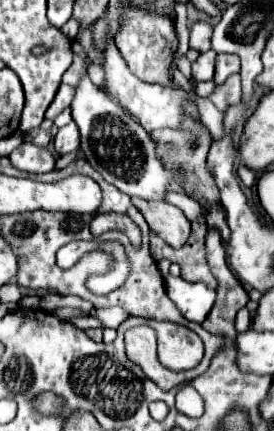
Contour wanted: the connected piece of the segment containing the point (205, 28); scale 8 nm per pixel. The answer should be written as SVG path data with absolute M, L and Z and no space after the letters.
M195 21L189 29L189 35L191 35L189 45L193 49L197 49L199 53L209 51L211 49L211 33L213 33L213 25L209 25L205 21Z

